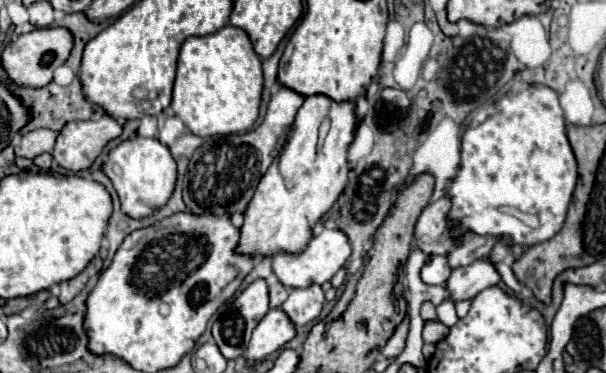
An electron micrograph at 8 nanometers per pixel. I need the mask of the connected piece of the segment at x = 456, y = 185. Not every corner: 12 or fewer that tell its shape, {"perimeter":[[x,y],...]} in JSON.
{"perimeter":[[557,92],[495,102],[461,138],[447,228],[533,246],[577,162]]}

